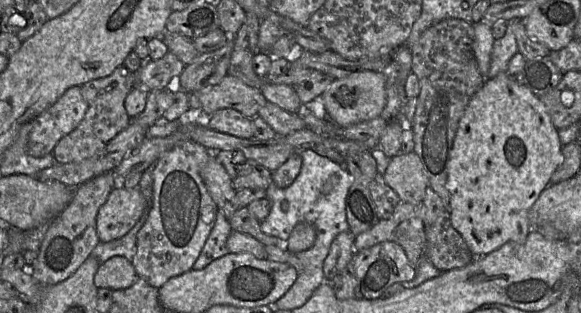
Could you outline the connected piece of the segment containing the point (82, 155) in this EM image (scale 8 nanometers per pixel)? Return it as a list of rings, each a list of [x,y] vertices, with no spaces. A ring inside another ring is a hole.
[[[124,65],[117,67],[107,77],[94,79],[81,85],[81,93],[87,103],[86,113],[78,126],[61,138],[53,150],[58,163],[78,162],[101,152],[107,143],[127,128],[132,119],[125,109],[125,100],[136,86],[136,73]]]

